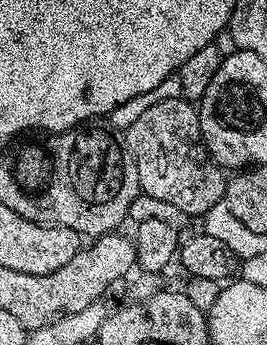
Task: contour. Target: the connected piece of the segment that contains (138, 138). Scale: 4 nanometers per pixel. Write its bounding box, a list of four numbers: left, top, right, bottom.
[123,97,226,217]

